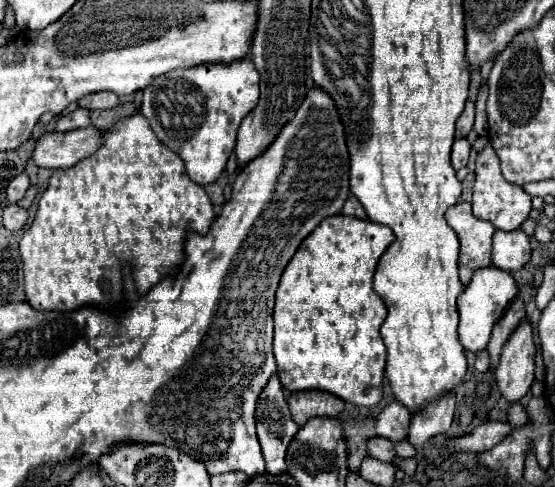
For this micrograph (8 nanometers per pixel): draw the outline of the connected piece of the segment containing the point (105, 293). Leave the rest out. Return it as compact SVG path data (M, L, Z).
M144 116L124 118L114 130L104 132L104 144L94 156L52 174L36 218L20 240L26 300L36 310L72 312L82 306L94 306L116 314L126 304L122 268L130 266L138 296L146 294L166 276L180 272L186 234L208 232L212 218L216 214L206 190L188 178L180 156L156 140Z

